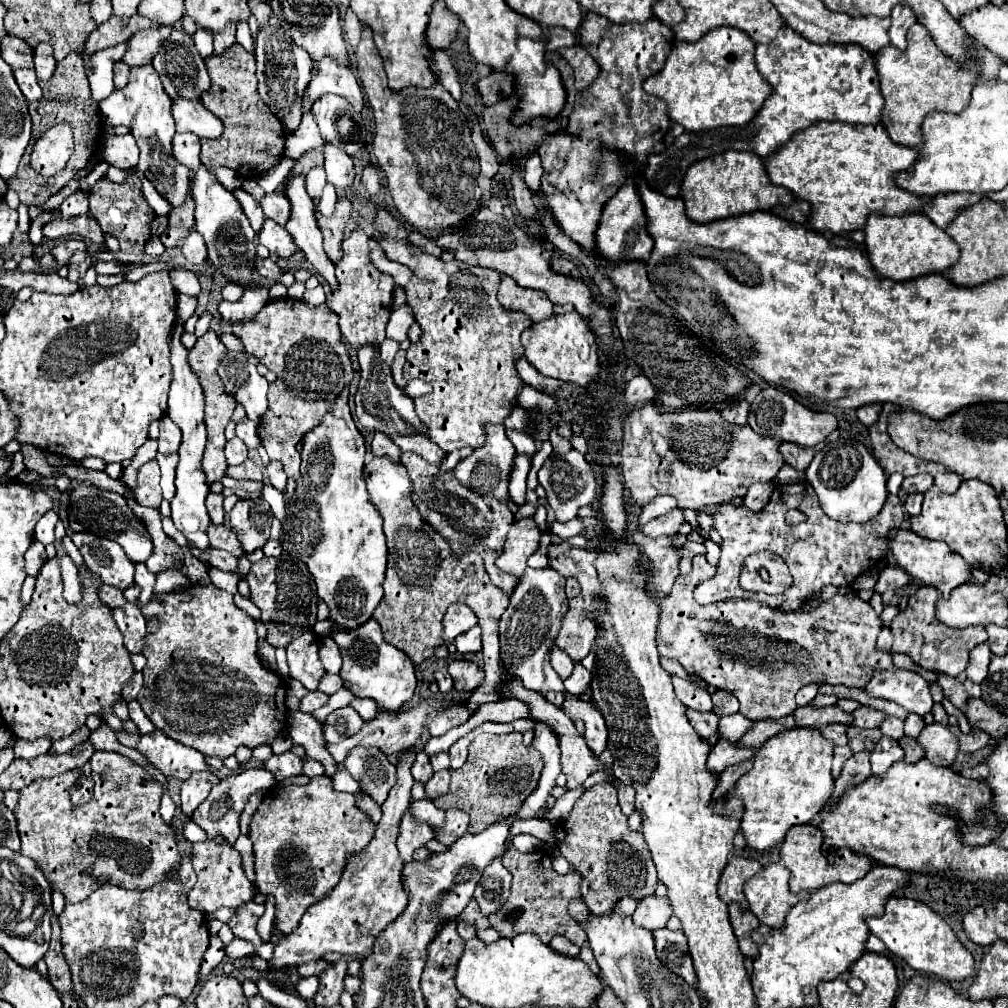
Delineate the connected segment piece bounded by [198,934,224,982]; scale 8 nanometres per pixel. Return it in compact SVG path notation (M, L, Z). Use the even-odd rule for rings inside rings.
M214 934L214 936L210 936L210 948L208 948L208 952L204 954L204 962L200 964L200 980L198 980L198 982L206 980L206 978L210 976L210 972L212 972L222 960L224 960L224 944L222 944L222 940Z

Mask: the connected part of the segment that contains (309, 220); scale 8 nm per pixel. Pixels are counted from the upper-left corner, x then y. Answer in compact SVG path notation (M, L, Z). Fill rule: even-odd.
M290 174L286 178L286 188L284 188L286 198L290 200L292 216L288 218L288 224L284 226L290 236L294 238L296 246L304 252L306 260L328 280L328 284L336 290L336 276L334 276L334 262L326 256L322 248L322 232L316 224L314 218L314 208L312 208L312 198L306 192L304 186L304 176L300 174Z

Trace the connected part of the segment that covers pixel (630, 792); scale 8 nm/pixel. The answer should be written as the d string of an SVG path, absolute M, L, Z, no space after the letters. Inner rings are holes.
M614 778L614 784L617 787L618 790L618 800L621 807L621 810L624 815L630 816L634 811L634 796L635 796L635 790L630 785L625 785L622 782L616 780Z

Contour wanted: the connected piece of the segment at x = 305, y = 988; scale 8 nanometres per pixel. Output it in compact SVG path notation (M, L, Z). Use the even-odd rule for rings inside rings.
M308 976L308 978L302 978L298 980L298 984L294 986L296 992L304 998L304 1000L312 1000L316 990L318 990L318 976Z

